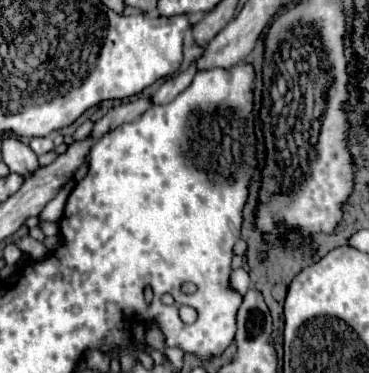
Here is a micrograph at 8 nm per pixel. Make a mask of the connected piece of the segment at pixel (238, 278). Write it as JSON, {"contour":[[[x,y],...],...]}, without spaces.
{"contour":[[[242,267],[234,269],[232,275],[230,275],[230,285],[244,295],[248,291],[248,287],[250,287],[250,275],[248,275],[248,271],[242,269]]]}

